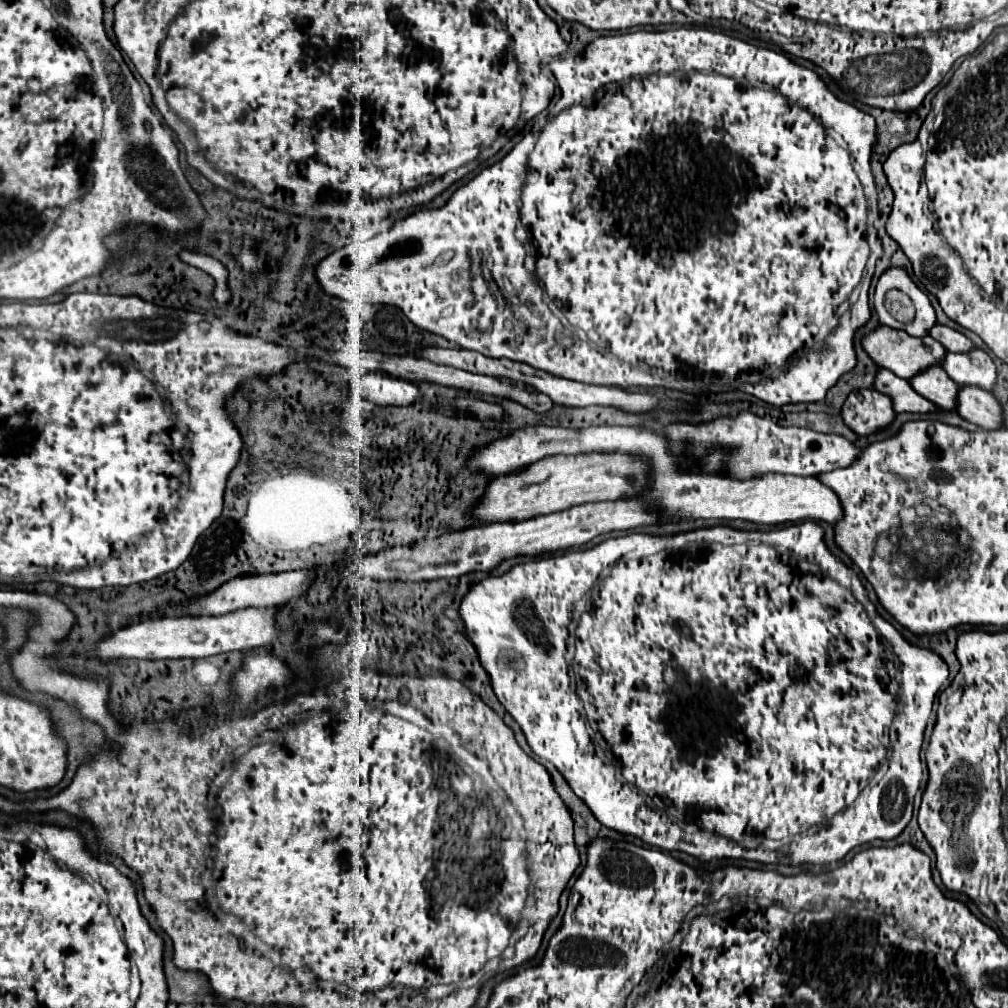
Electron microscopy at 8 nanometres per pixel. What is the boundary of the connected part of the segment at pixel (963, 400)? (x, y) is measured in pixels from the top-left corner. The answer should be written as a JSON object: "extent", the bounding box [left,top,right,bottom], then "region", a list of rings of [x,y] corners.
{"extent":[957,386,1003,430],"region":[[[963,386],[959,390],[957,412],[963,420],[983,430],[999,430],[1003,426],[1003,408],[995,396],[975,386]]]}

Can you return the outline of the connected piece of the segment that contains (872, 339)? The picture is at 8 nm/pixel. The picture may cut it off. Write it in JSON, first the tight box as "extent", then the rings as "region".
{"extent":[863,326,947,378],"region":[[[879,326],[875,332],[871,332],[869,336],[863,338],[863,348],[867,350],[867,354],[881,366],[887,368],[891,372],[895,372],[899,378],[913,378],[915,374],[931,368],[931,366],[943,366],[943,358],[947,354],[947,350],[935,342],[931,336],[927,338],[913,338],[905,332],[897,332],[891,330],[887,326]]]}

